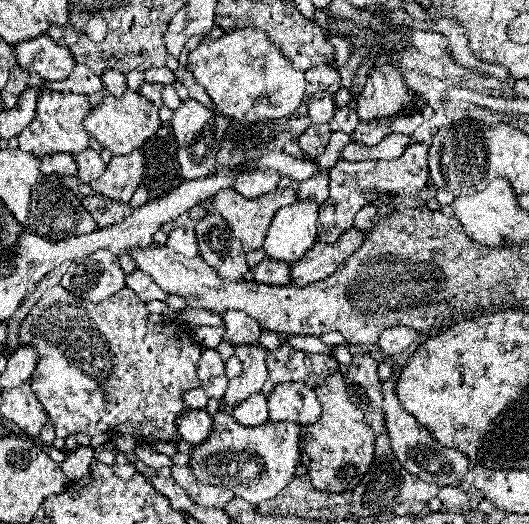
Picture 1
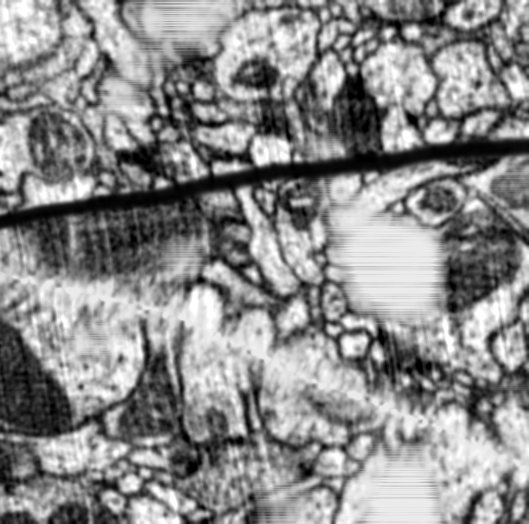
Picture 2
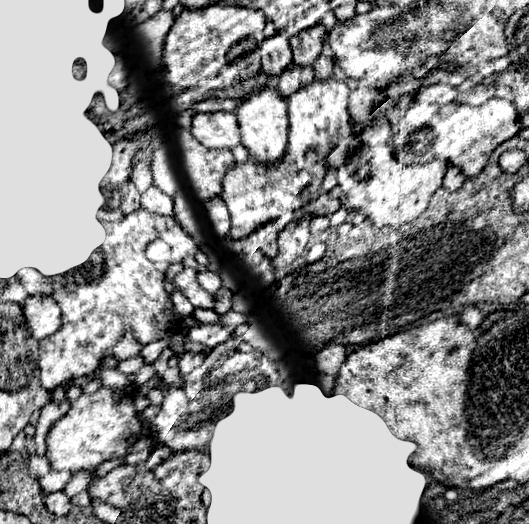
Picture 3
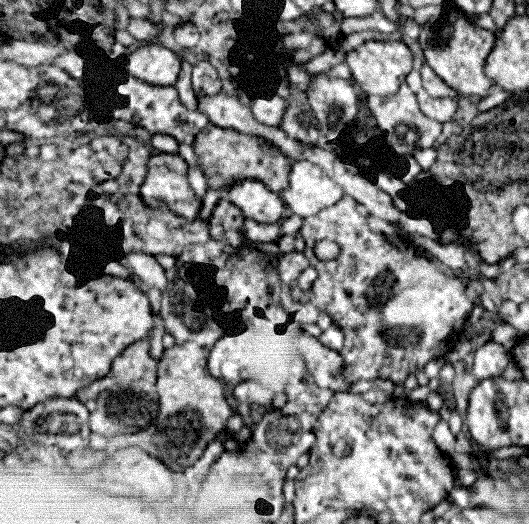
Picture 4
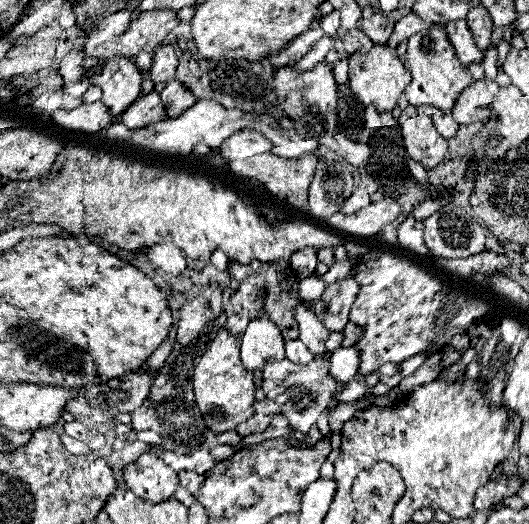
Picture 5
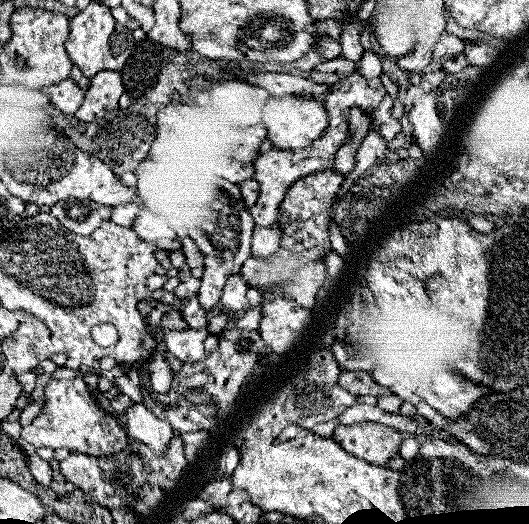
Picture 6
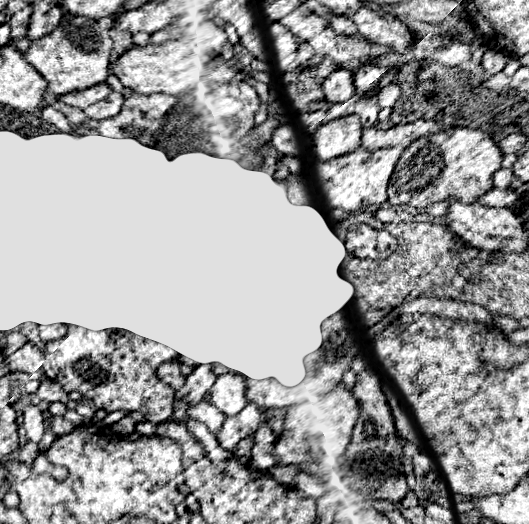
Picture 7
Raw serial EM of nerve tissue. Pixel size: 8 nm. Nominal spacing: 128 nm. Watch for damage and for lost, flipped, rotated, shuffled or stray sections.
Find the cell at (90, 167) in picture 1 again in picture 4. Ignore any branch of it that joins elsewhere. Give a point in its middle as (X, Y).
(442, 110)

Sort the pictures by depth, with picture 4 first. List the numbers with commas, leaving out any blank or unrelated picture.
4, 7, 5, 1, 2, 6, 3

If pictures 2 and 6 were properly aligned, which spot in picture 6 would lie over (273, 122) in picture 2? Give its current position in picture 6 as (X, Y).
(238, 76)

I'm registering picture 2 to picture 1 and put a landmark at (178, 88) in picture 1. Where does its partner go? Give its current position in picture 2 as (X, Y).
(337, 51)

